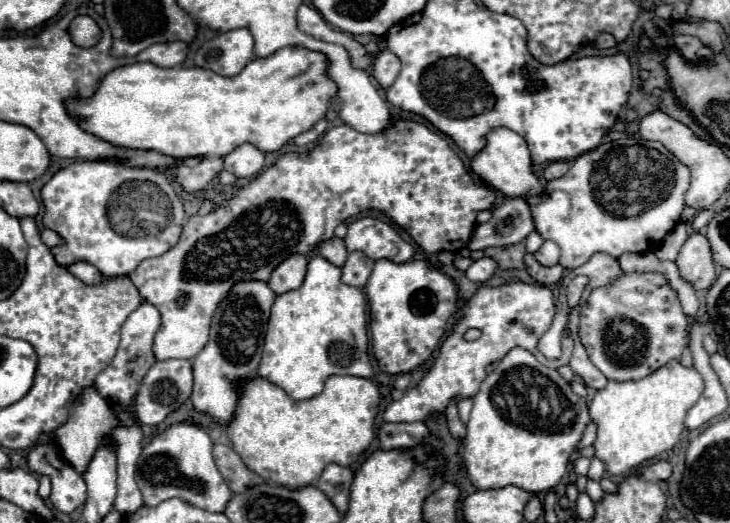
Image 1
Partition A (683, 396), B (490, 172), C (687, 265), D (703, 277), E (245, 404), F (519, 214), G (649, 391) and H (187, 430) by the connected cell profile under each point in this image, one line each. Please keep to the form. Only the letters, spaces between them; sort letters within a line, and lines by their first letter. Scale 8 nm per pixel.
A G
B
C D
E
F
H

